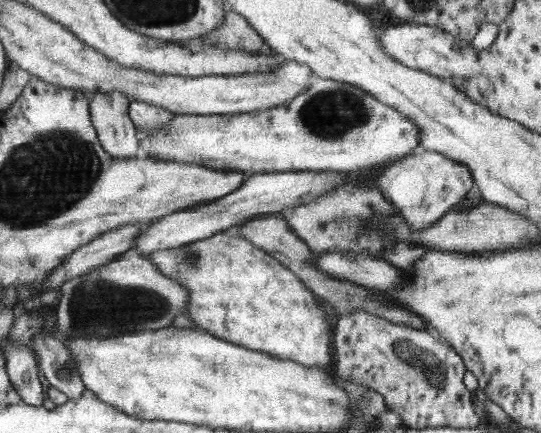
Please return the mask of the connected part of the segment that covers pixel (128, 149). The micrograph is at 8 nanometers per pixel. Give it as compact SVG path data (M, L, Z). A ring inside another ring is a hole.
M121 92L85 93L89 96L92 124L100 144L111 157L125 159L141 155L141 136L128 114L131 103Z

